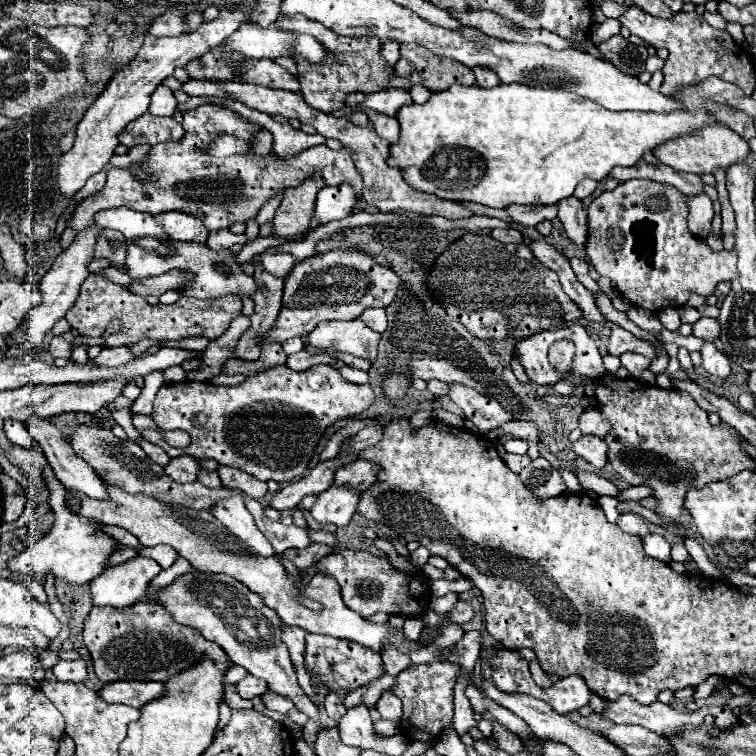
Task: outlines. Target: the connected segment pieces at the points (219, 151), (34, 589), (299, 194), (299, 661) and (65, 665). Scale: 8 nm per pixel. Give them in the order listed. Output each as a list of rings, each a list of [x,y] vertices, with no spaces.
[[[228,134],[218,136],[218,138],[210,144],[210,148],[208,148],[210,156],[232,156],[232,154],[246,154],[248,150],[250,150],[248,142],[244,142],[244,140],[236,138],[236,136],[228,136]]]
[[[26,576],[22,582],[28,586],[28,590],[32,592],[32,596],[34,596],[40,604],[48,604],[46,592],[44,592],[44,588],[42,588],[42,584],[40,584],[40,582],[36,582],[36,580],[34,580],[34,578],[30,578],[30,576]]]
[[[312,174],[312,178],[306,178],[300,186],[284,190],[284,200],[274,216],[274,236],[292,238],[308,230],[316,194],[322,186],[324,178],[320,174]]]
[[[284,624],[284,628],[282,628],[282,642],[284,642],[284,644],[288,646],[288,650],[290,650],[298,684],[300,684],[300,688],[316,702],[318,696],[314,694],[314,688],[312,688],[312,684],[310,684],[310,674],[306,672],[306,666],[304,666],[304,654],[301,654],[305,651],[305,635],[306,632],[300,630],[300,628],[292,628],[292,626],[286,626],[286,624]]]
[[[80,658],[80,660],[74,660],[74,662],[66,662],[66,660],[60,660],[54,668],[52,668],[56,680],[60,682],[82,682],[86,678],[86,662]]]

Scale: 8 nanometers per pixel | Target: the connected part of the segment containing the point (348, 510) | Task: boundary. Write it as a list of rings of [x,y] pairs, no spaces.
[[[344,484],[344,486],[330,486],[324,490],[316,504],[312,506],[312,516],[320,524],[336,524],[336,526],[348,526],[352,520],[358,502],[360,502],[360,490]]]

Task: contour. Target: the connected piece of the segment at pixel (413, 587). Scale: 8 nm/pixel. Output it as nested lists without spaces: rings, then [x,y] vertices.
[[[338,550],[336,554],[330,554],[318,562],[318,572],[338,580],[344,604],[360,616],[372,616],[376,612],[398,614],[404,618],[422,616],[432,598],[430,580],[422,572],[408,574],[402,568],[394,568],[386,558],[378,558],[370,552]]]

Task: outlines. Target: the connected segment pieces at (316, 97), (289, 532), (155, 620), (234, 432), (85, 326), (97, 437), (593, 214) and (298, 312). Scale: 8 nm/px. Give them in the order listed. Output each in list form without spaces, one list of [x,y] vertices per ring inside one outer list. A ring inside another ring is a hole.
[[[300,14],[280,16],[274,24],[284,32],[310,34],[328,52],[328,58],[324,58],[324,62],[320,62],[320,64],[310,64],[308,60],[304,60],[298,54],[292,56],[294,62],[296,62],[296,70],[298,70],[300,92],[302,92],[304,100],[316,110],[322,110],[322,112],[340,110],[342,106],[346,106],[348,94],[352,94],[352,92],[372,94],[372,92],[378,92],[378,90],[386,90],[386,88],[390,88],[390,78],[396,76],[394,68],[390,68],[380,54],[380,38],[376,38],[376,34],[340,36],[340,34],[328,30],[324,24],[314,22],[310,18],[304,18]]]
[[[244,496],[244,498],[246,498],[246,504],[248,504],[248,510],[254,514],[258,530],[268,538],[268,542],[272,544],[276,554],[282,554],[288,548],[302,548],[302,546],[312,544],[306,528],[298,528],[294,524],[284,526],[280,520],[268,520],[264,516],[264,508],[256,500],[252,500],[248,496]]]
[[[150,600],[136,602],[122,610],[94,606],[84,620],[84,644],[90,650],[94,672],[104,684],[116,680],[166,682],[170,676],[196,664],[204,654],[222,670],[232,666],[220,646],[208,642],[196,628],[172,622],[172,616],[160,604]]]
[[[316,364],[304,372],[294,372],[288,366],[274,366],[256,376],[250,376],[246,382],[238,386],[214,386],[212,382],[178,382],[178,384],[164,384],[154,400],[154,422],[156,430],[140,432],[148,442],[166,450],[170,458],[174,456],[194,456],[194,458],[214,458],[218,464],[232,466],[244,470],[264,482],[276,480],[278,484],[292,482],[308,470],[308,462],[312,458],[314,446],[324,436],[326,428],[332,426],[336,420],[352,418],[368,410],[374,402],[374,392],[370,384],[352,384],[346,382],[334,366]],[[168,430],[184,430],[190,434],[192,442],[186,448],[172,448],[164,442],[162,434]]]
[[[90,274],[82,288],[76,304],[66,312],[66,320],[86,338],[96,338],[102,336],[106,326],[114,320],[120,318],[124,324],[124,332],[110,334],[106,338],[108,346],[124,346],[124,344],[134,344],[144,338],[152,340],[182,340],[188,336],[204,336],[208,340],[214,340],[222,336],[230,322],[242,312],[242,300],[236,296],[228,298],[216,298],[216,300],[196,300],[182,296],[178,302],[164,306],[156,304],[150,306],[144,298],[130,294],[124,290],[120,284],[114,284],[106,280],[102,274]]]
[[[76,426],[70,444],[72,444],[74,452],[80,458],[84,458],[106,482],[118,484],[124,490],[128,490],[130,494],[146,494],[146,496],[152,496],[152,498],[162,500],[166,504],[180,504],[186,508],[196,508],[196,510],[210,510],[212,502],[216,502],[220,498],[228,498],[234,494],[234,490],[224,488],[224,486],[212,490],[212,488],[204,488],[200,482],[192,482],[192,484],[172,482],[172,478],[168,478],[164,474],[164,468],[154,464],[136,442],[118,440],[112,434],[112,430],[106,430],[106,428]]]
[[[628,180],[610,192],[602,192],[588,206],[588,228],[590,236],[586,242],[586,254],[590,264],[600,276],[608,276],[616,282],[618,292],[630,300],[632,306],[640,306],[650,312],[660,312],[664,308],[680,308],[688,302],[690,294],[710,296],[718,282],[734,280],[736,270],[736,252],[720,250],[714,252],[704,240],[696,238],[688,226],[688,204],[686,196],[674,186],[666,186],[652,180]]]
[[[328,250],[294,264],[284,282],[282,310],[268,334],[258,340],[258,346],[268,342],[284,342],[294,336],[306,338],[324,320],[352,320],[366,308],[394,302],[402,280],[386,266],[380,266],[372,256],[360,250]]]

